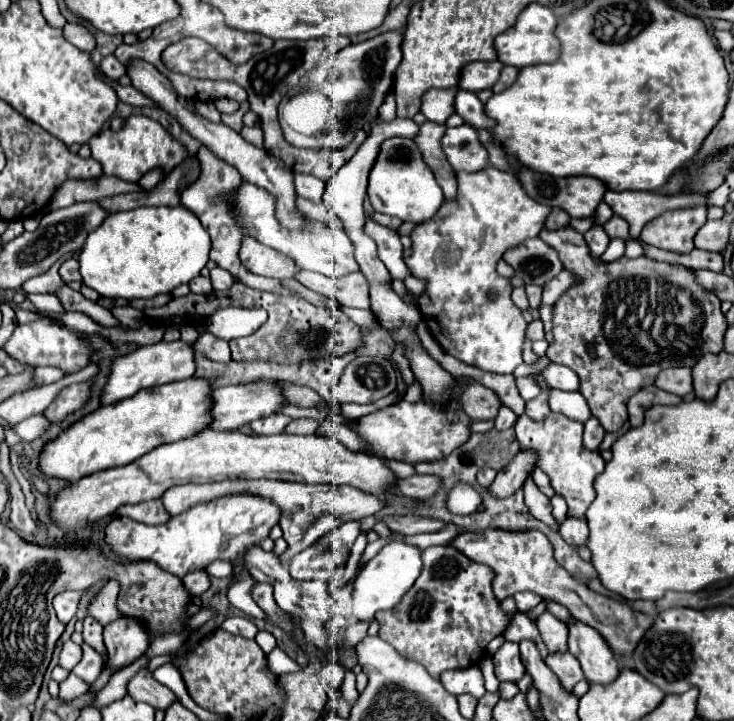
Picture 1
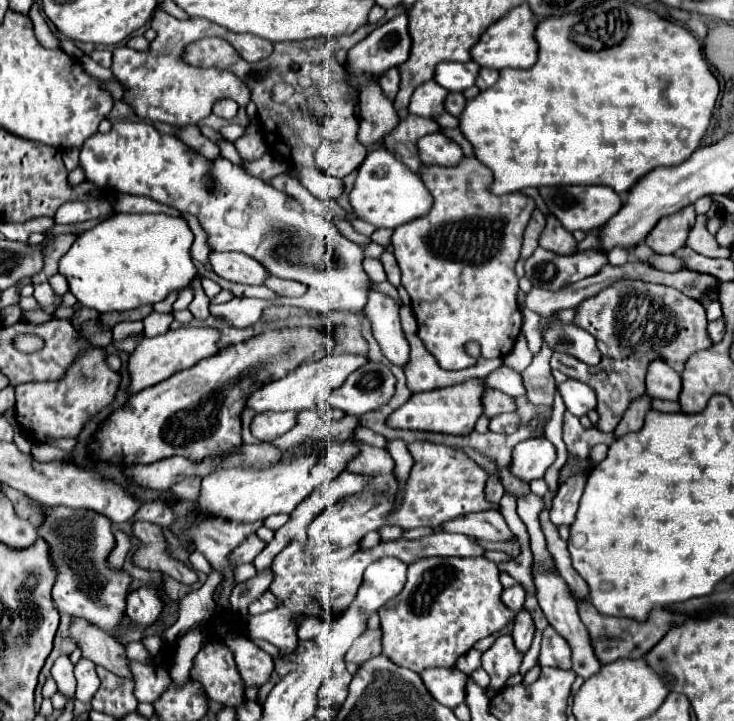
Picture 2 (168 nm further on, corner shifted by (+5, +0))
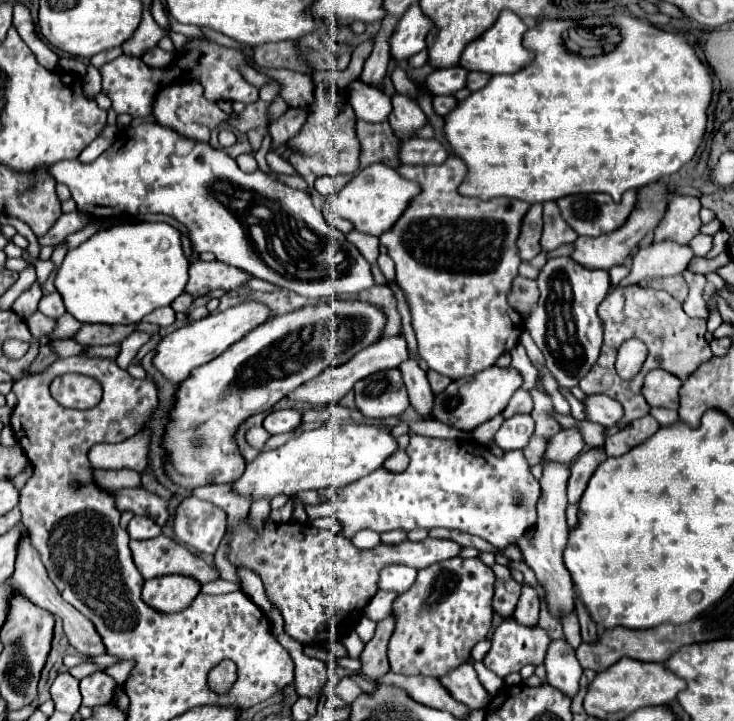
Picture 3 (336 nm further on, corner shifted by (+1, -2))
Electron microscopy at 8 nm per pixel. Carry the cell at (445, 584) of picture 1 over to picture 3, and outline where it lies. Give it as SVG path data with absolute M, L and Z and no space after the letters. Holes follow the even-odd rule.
M451 558L443 560L437 564L431 564L423 570L419 570L419 576L415 584L401 594L395 604L393 612L397 616L397 626L395 632L389 640L389 664L391 670L397 674L405 676L443 676L447 670L467 662L471 648L487 636L491 630L491 618L493 618L493 608L491 608L491 598L493 598L493 584L495 584L495 574L489 566L485 566L479 558Z

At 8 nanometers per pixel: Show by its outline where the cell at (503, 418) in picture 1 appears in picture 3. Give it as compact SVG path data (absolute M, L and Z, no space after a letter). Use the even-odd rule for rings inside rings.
M513 416L513 418L507 418L501 424L501 428L497 430L493 442L503 452L523 450L529 444L529 438L531 438L533 430L535 430L535 424L533 424L531 416Z

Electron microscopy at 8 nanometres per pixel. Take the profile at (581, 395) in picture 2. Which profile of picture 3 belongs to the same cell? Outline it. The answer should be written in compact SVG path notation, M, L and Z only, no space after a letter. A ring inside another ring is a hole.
M593 394L585 398L585 412L591 422L599 422L607 428L615 426L623 418L623 408L613 398L603 394Z

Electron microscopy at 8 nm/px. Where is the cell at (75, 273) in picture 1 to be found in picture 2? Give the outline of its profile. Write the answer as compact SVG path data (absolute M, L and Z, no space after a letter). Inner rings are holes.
M57 272L55 276L51 276L51 278L49 278L49 284L51 284L51 286L53 286L53 290L55 290L57 294L61 294L61 296L63 296L63 294L69 290L67 278L65 278L63 274L59 274L59 272Z

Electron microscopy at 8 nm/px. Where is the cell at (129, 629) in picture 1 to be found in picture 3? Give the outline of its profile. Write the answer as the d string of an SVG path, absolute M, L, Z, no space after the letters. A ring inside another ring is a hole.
M167 574L153 580L147 580L143 586L143 600L161 612L185 610L193 598L199 594L201 584L195 578L183 574Z

